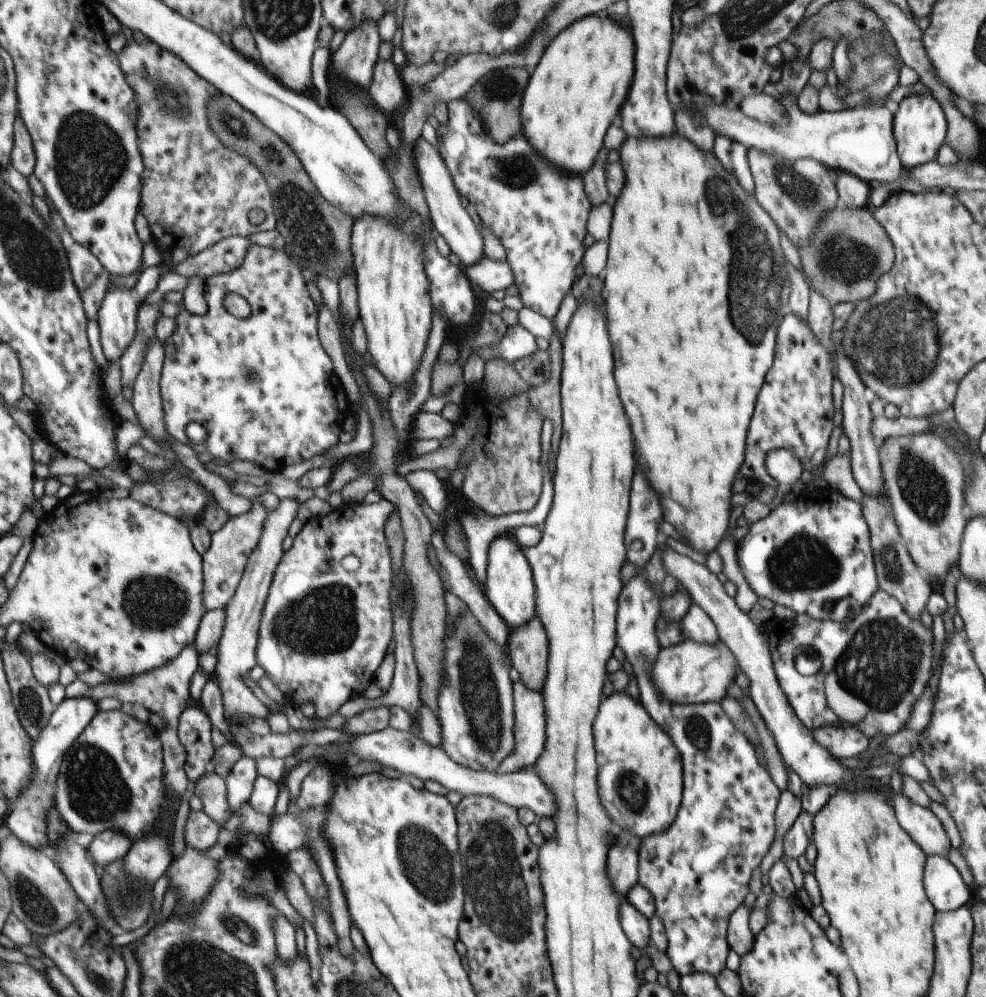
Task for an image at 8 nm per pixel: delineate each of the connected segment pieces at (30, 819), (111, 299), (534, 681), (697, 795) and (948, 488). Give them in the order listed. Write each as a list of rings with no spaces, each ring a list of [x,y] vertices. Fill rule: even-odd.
[[[68,698],[55,708],[50,721],[40,730],[40,736],[32,740],[30,752],[34,772],[30,778],[30,784],[20,792],[20,796],[11,804],[6,819],[2,822],[8,831],[16,838],[20,838],[24,844],[32,846],[34,850],[46,851],[48,844],[48,812],[52,810],[55,802],[55,784],[59,774],[60,764],[74,744],[74,740],[82,734],[84,728],[94,719],[99,712],[96,701],[92,698]]]
[[[110,287],[98,310],[102,351],[109,363],[120,361],[122,352],[132,344],[140,303],[130,288]]]
[[[532,618],[530,624],[524,624],[510,633],[507,654],[511,665],[518,670],[520,682],[540,692],[546,678],[546,660],[548,660],[548,636],[538,618]]]
[[[639,572],[630,579],[630,584],[624,586],[624,590],[622,590],[622,604],[624,604],[624,610],[618,608],[618,620],[616,620],[616,622],[618,622],[618,624],[616,624],[616,626],[618,626],[618,646],[622,646],[622,650],[626,652],[626,658],[630,660],[630,664],[634,669],[634,674],[636,674],[636,680],[638,681],[638,686],[640,686],[640,702],[642,702],[642,706],[644,706],[644,709],[648,712],[648,715],[654,718],[656,724],[662,724],[662,728],[666,728],[666,734],[676,742],[676,748],[678,748],[680,754],[682,754],[682,764],[684,764],[684,790],[680,808],[678,808],[676,818],[674,818],[674,822],[672,822],[670,828],[666,828],[664,832],[650,834],[649,836],[646,836],[644,840],[641,840],[638,856],[637,883],[640,884],[640,886],[644,886],[644,888],[652,894],[652,898],[654,898],[655,915],[658,916],[660,922],[664,924],[664,932],[666,932],[666,938],[668,940],[668,947],[666,948],[665,953],[668,955],[668,958],[678,975],[683,976],[684,974],[690,974],[690,972],[706,972],[706,974],[710,974],[710,976],[716,979],[716,976],[718,976],[722,970],[727,969],[726,960],[728,952],[731,950],[727,942],[727,928],[730,916],[734,914],[734,910],[744,902],[744,898],[750,893],[749,886],[752,874],[754,874],[754,870],[761,865],[762,858],[768,854],[768,850],[770,850],[770,846],[772,846],[772,842],[774,842],[776,832],[775,811],[781,791],[773,782],[772,778],[770,778],[767,769],[760,766],[754,746],[752,746],[746,739],[746,736],[730,722],[730,718],[726,716],[726,712],[724,712],[721,702],[706,702],[690,705],[670,704],[670,702],[666,702],[662,696],[658,696],[658,690],[654,690],[654,684],[650,682],[650,670],[652,670],[654,660],[656,660],[656,656],[658,656],[658,652],[660,652],[658,642],[656,642],[656,634],[654,634],[654,628],[656,628],[654,624],[656,624],[656,620],[660,618],[660,614],[662,614],[664,610],[656,606],[656,604],[660,604],[661,601],[660,599],[656,600],[656,598],[658,597],[655,592],[652,592],[650,586],[648,586],[648,580],[643,575],[640,575]],[[630,594],[634,594],[634,598],[638,600],[638,604],[630,602]]]
[[[932,432],[888,436],[879,443],[885,490],[908,554],[925,580],[944,586],[945,574],[959,564],[960,540],[966,528],[964,470],[958,454]]]

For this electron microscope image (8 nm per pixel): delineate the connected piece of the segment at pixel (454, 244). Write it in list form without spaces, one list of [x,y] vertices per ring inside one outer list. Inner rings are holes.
[[[422,137],[417,141],[414,156],[415,166],[417,167],[435,233],[440,234],[446,240],[451,252],[460,259],[461,267],[465,268],[475,264],[480,258],[484,258],[483,238],[480,232],[478,232],[476,224],[468,215],[465,202],[459,197],[444,160],[438,153],[438,150]]]

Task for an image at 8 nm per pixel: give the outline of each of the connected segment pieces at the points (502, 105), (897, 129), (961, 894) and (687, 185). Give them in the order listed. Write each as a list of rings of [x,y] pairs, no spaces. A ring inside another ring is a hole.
[[[506,66],[488,72],[482,76],[477,84],[474,84],[468,93],[463,97],[466,104],[482,118],[484,122],[484,132],[496,142],[505,144],[510,138],[518,137],[522,132],[522,122],[520,122],[520,106],[522,106],[522,96],[526,90],[530,75],[526,68],[516,66]]]
[[[910,94],[899,105],[894,105],[894,140],[900,164],[904,168],[914,168],[936,159],[940,146],[948,136],[948,122],[942,106],[930,94]]]
[[[927,856],[922,876],[926,897],[937,912],[958,910],[970,903],[969,886],[946,857]]]
[[[672,134],[668,138],[628,138],[620,150],[622,166],[626,172],[626,184],[614,204],[614,218],[608,240],[608,264],[604,270],[604,292],[606,292],[606,324],[608,336],[612,342],[614,354],[614,376],[618,384],[618,392],[630,420],[630,428],[636,440],[636,452],[640,456],[640,464],[650,478],[652,488],[660,496],[664,520],[670,522],[684,540],[698,552],[716,551],[729,528],[730,496],[732,482],[736,478],[738,468],[744,464],[748,424],[752,418],[758,394],[764,384],[764,378],[770,371],[774,361],[776,334],[788,312],[790,282],[787,279],[786,256],[779,242],[778,225],[758,204],[755,196],[746,194],[738,184],[736,176],[726,172],[713,152],[702,152],[690,140],[680,134]]]

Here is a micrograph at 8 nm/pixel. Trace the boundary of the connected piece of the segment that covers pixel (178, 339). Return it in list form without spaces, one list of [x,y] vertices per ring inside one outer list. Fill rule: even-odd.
[[[252,245],[246,252],[246,258],[241,262],[240,268],[234,272],[219,274],[206,278],[204,284],[204,298],[208,303],[208,312],[204,316],[191,314],[186,310],[184,305],[180,305],[180,312],[176,319],[176,329],[174,334],[167,338],[163,343],[164,361],[159,381],[162,396],[162,407],[164,412],[164,422],[168,432],[177,441],[188,445],[194,451],[200,454],[212,454],[214,458],[222,458],[226,460],[246,460],[254,462],[258,466],[265,469],[266,472],[281,472],[290,465],[300,464],[304,460],[310,460],[313,456],[324,455],[330,448],[334,448],[339,443],[339,436],[343,430],[343,424],[350,412],[350,402],[345,390],[334,371],[334,366],[330,356],[326,354],[318,337],[317,315],[318,311],[310,292],[306,288],[306,281],[303,277],[305,264],[298,257],[293,258],[288,254],[287,249],[276,250],[268,246],[262,247]],[[229,293],[236,293],[248,302],[252,312],[248,318],[236,318],[226,310],[224,299]],[[195,422],[202,425],[207,431],[206,440],[195,443],[186,435],[186,427],[188,424]]]

